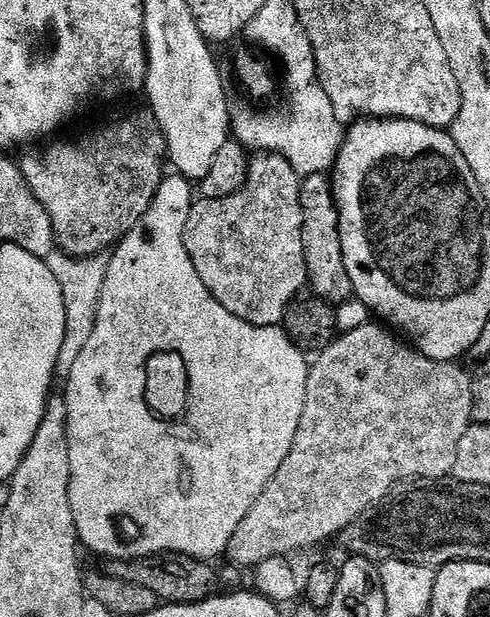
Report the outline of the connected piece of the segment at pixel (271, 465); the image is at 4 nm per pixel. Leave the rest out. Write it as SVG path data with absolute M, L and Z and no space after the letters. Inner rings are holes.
M179 173L165 174L164 180L158 185L158 193L154 193L154 201L150 209L134 225L130 234L120 240L118 246L111 252L106 269L105 283L102 285L100 303L96 309L96 324L90 341L86 344L86 350L90 355L92 351L98 353L114 353L120 357L122 365L126 365L132 359L132 443L124 443L124 433L116 433L114 437L108 437L106 441L106 419L68 419L68 448L70 449L70 509L74 509L74 525L76 537L81 544L84 543L96 555L105 555L105 560L114 559L145 559L148 555L189 555L191 559L207 560L208 555L223 556L230 545L230 537L242 525L246 513L258 501L258 497L266 489L266 485L278 473L282 461L290 453L294 445L294 437L300 428L302 421L302 409L306 401L306 385L308 384L308 368L310 366L305 352L301 351L288 336L283 326L259 327L250 325L234 313L225 309L219 301L202 285L202 277L198 277L198 269L194 269L194 261L190 261L190 253L186 253L184 234L186 233L186 221L190 217L190 209L194 202L193 180ZM132 327L132 353L128 355L124 349L122 359L122 330ZM164 347L172 347L172 351L180 351L184 355L184 363L188 363L188 371L192 371L192 399L188 399L188 411L184 411L184 423L180 427L169 427L168 417L162 417L156 410L149 398L144 397L144 390L150 387L150 364Z

